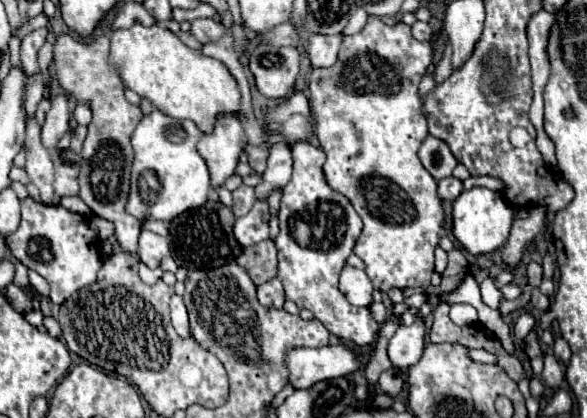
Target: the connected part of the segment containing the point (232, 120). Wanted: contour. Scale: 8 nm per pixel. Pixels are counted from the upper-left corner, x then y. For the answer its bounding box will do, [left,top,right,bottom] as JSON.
[198,114,244,190]

